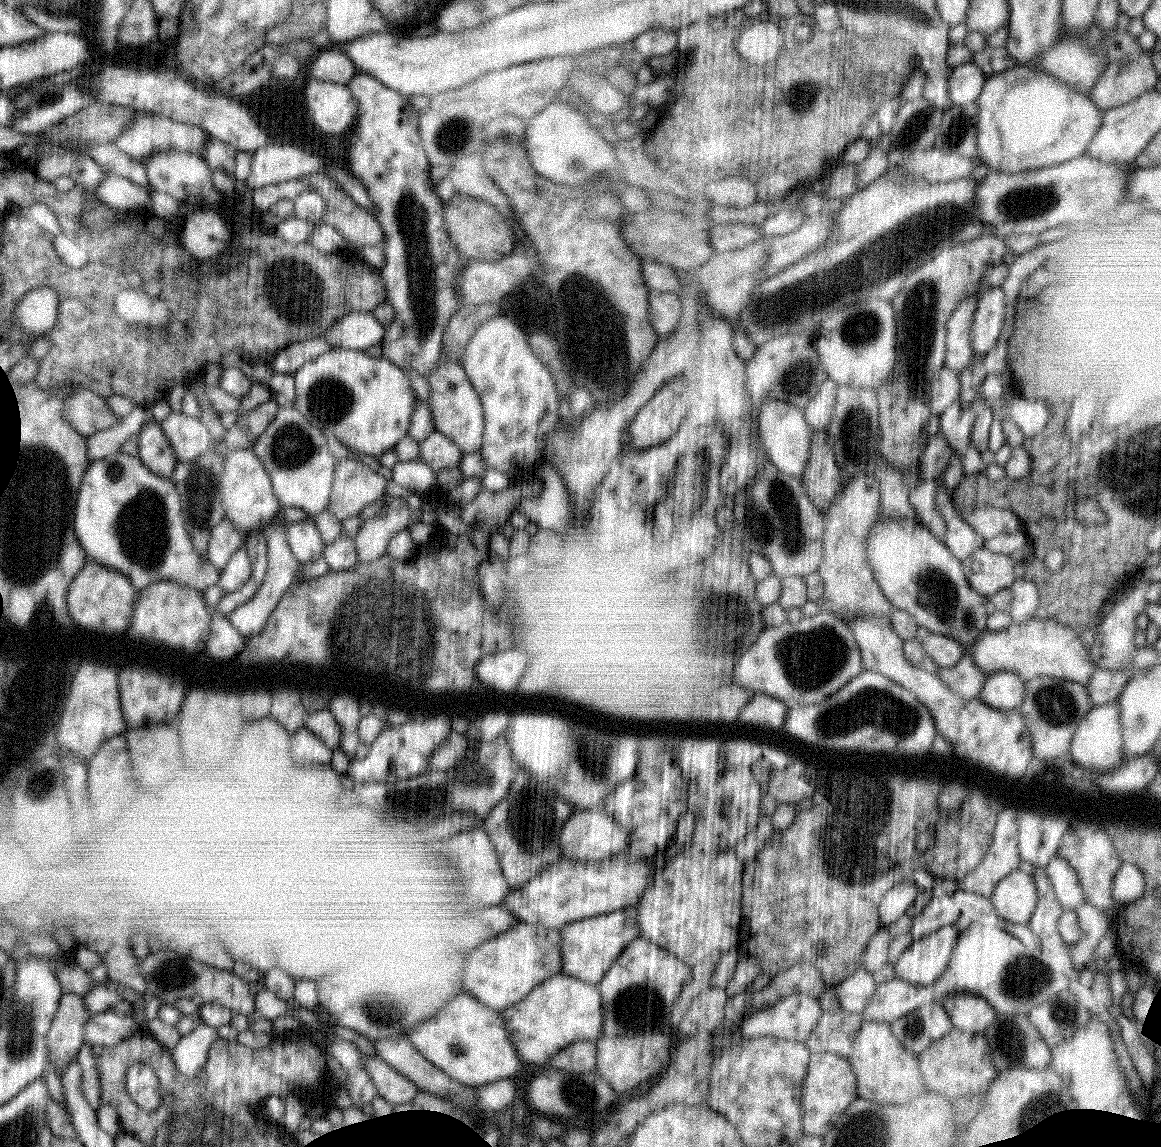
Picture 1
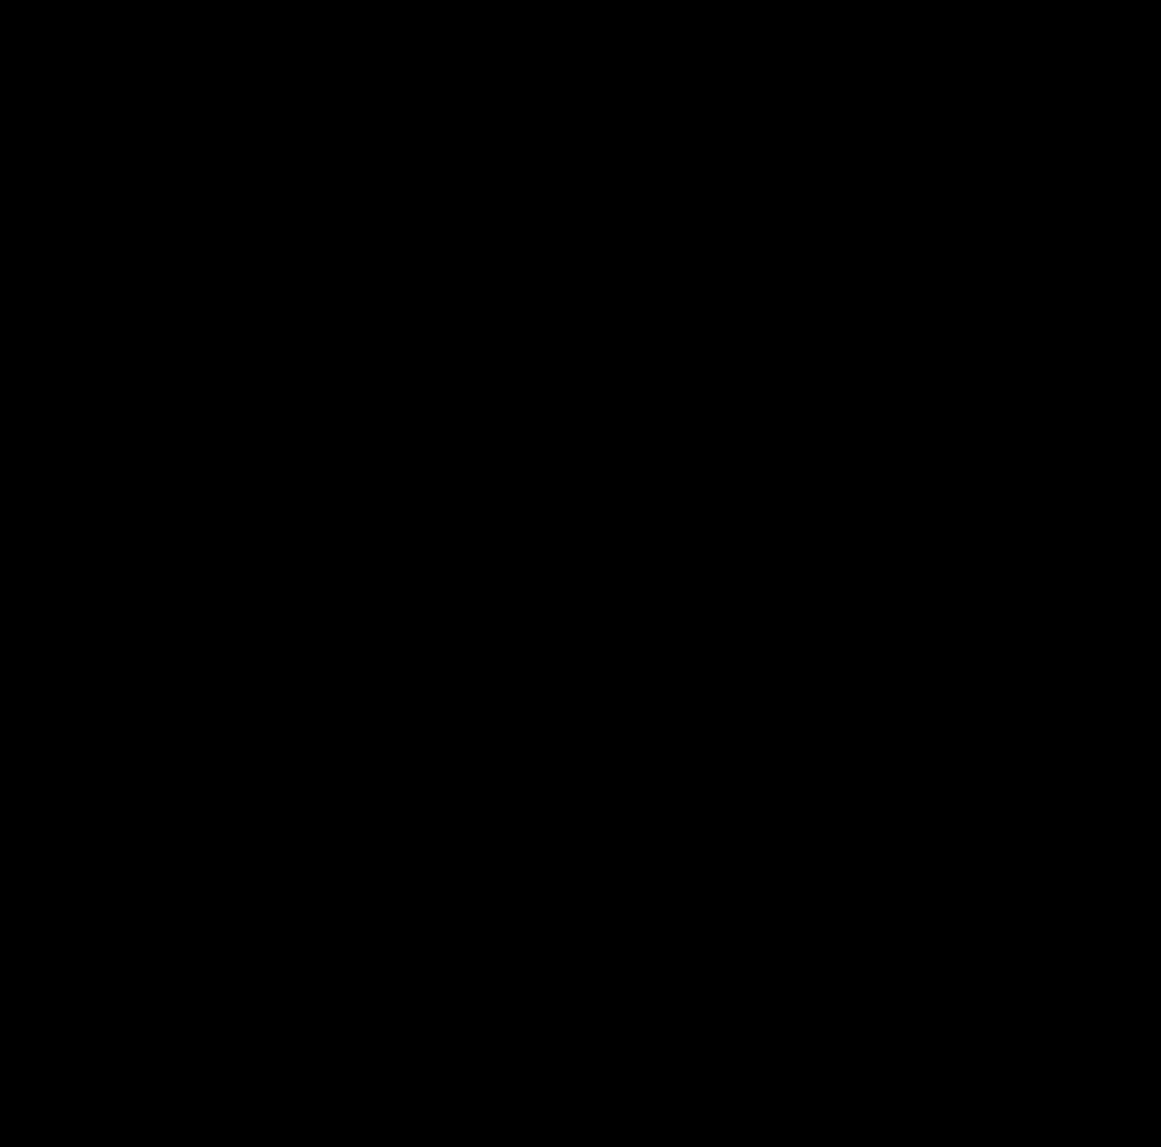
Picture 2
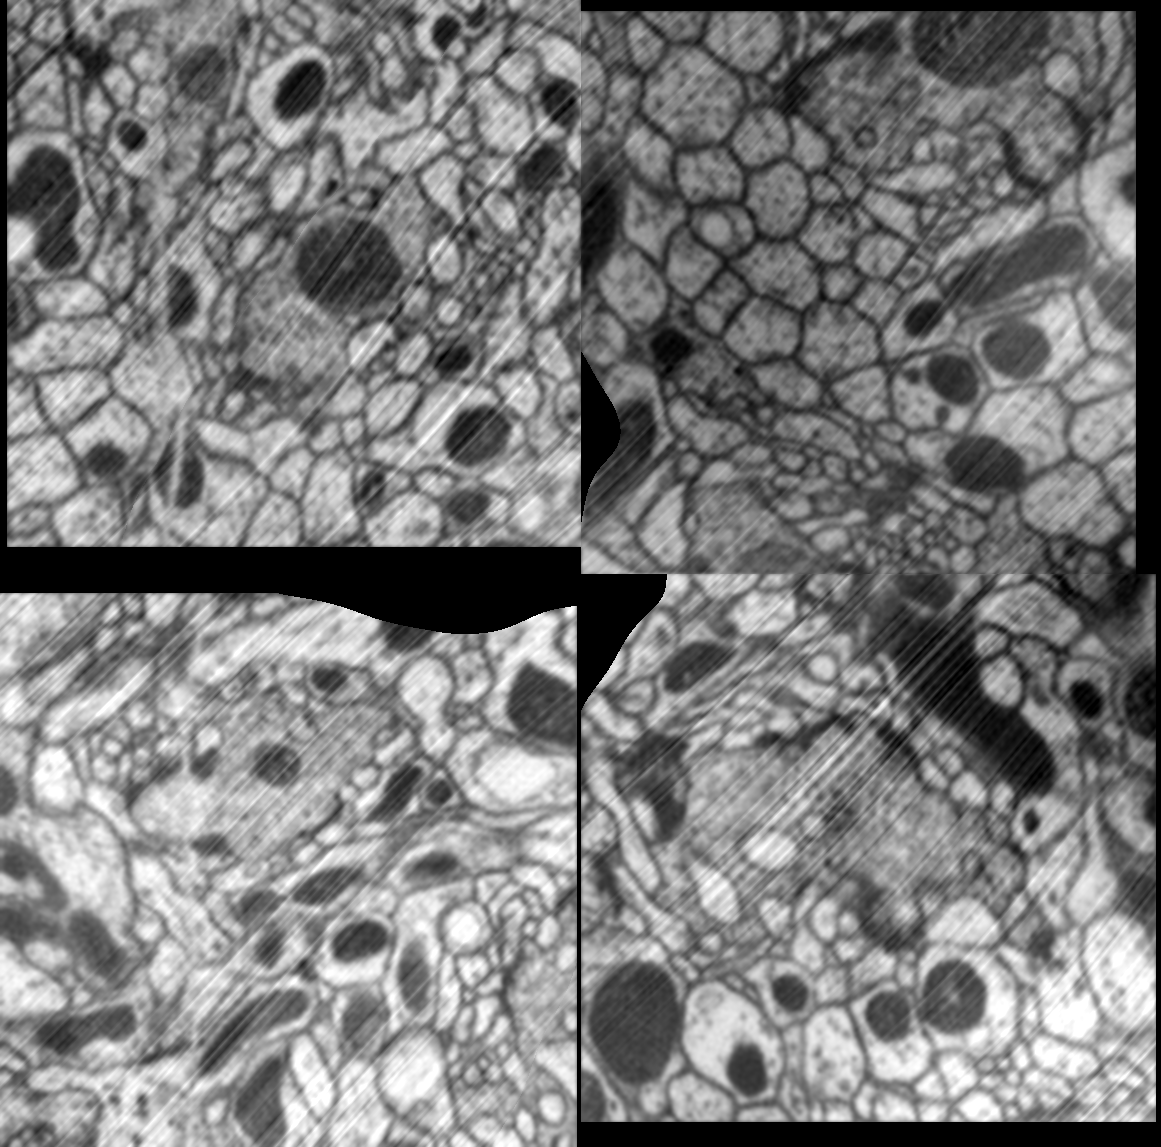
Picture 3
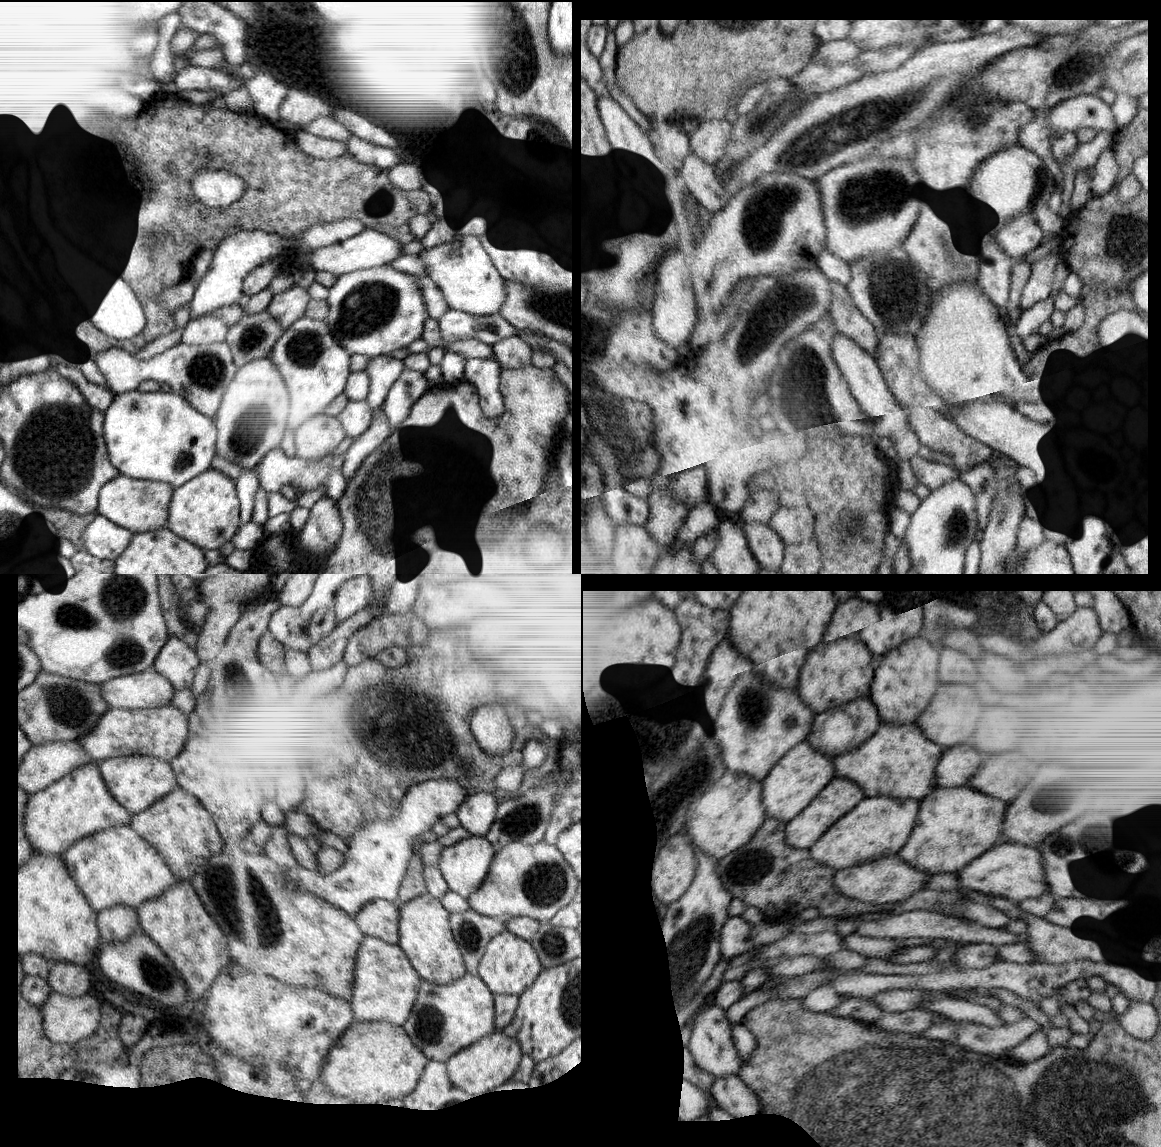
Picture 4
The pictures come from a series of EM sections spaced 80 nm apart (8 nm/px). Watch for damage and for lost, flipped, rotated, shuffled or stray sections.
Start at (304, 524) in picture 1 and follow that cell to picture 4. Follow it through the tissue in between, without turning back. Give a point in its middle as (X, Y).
(318, 436)

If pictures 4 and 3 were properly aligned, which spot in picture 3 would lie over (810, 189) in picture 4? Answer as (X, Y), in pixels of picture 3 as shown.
(320, 919)

